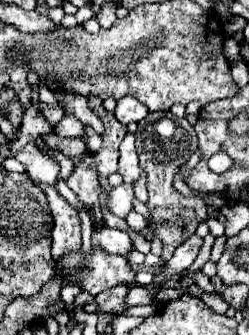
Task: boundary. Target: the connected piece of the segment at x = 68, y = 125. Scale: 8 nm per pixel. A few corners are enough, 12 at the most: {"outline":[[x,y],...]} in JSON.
{"outline":[[67,116],[57,124],[55,134],[87,142],[85,126]]}

